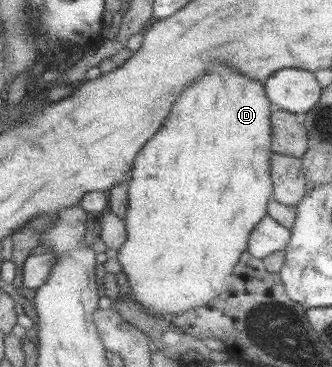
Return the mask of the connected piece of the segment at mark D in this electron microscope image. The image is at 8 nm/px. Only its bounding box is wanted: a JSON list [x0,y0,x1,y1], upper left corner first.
[119,62,274,318]

